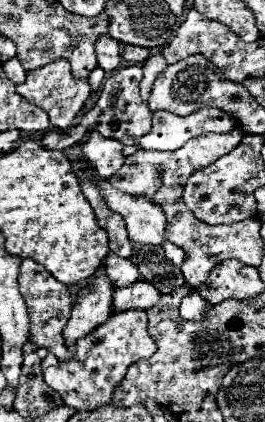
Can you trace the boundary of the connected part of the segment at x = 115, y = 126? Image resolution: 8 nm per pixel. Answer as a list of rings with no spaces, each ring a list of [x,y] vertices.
[[[129,65],[123,69],[117,69],[103,85],[101,89],[101,97],[95,103],[93,109],[89,109],[83,119],[79,121],[79,125],[69,127],[67,135],[65,131],[51,131],[41,139],[41,145],[49,147],[49,149],[65,149],[77,141],[83,139],[85,131],[89,131],[89,127],[97,127],[97,131],[101,131],[101,135],[113,137],[113,139],[121,139],[121,143],[125,145],[137,145],[139,137],[145,135],[145,131],[149,131],[151,127],[151,109],[141,101],[139,97],[139,83],[143,77],[143,69],[137,65]]]

